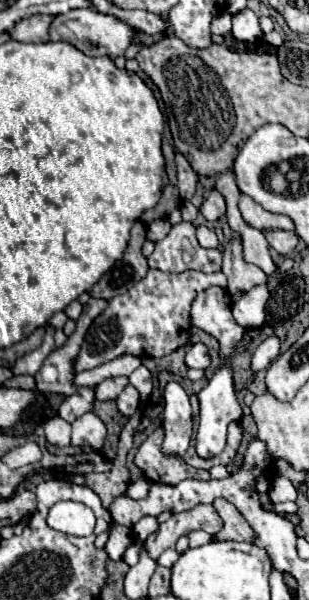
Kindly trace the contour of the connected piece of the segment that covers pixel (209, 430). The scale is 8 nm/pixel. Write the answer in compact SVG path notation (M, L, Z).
M223 365L221 369L217 369L217 373L207 383L207 387L201 389L201 393L197 397L199 397L199 405L201 405L201 421L199 421L199 429L197 429L197 455L203 459L211 459L211 457L219 455L225 447L227 425L231 421L241 419L241 415L243 415L241 405L237 401L237 393L235 393L233 367Z

